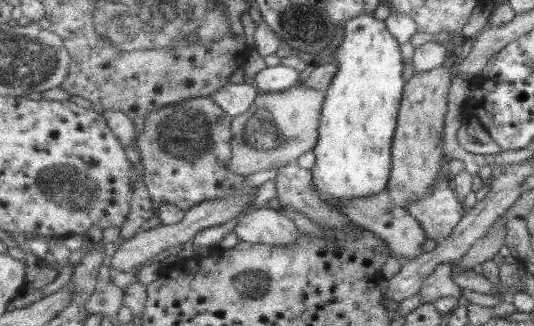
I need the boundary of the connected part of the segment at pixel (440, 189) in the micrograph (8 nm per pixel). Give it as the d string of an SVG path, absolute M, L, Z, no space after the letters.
M445 165L437 170L432 190L416 201L410 201L406 210L419 222L426 241L438 243L445 239L465 213L459 199L448 186L449 177Z

